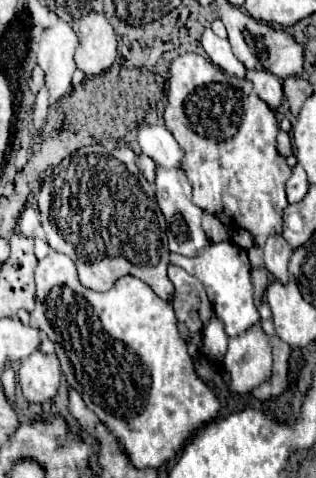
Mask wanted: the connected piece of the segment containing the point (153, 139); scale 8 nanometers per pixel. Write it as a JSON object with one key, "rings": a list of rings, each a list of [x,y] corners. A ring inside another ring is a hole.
{"rings":[[[141,124],[137,128],[137,142],[143,154],[153,158],[157,164],[163,164],[165,168],[181,168],[183,152],[179,152],[179,144],[175,144],[175,138],[165,126]]]}

